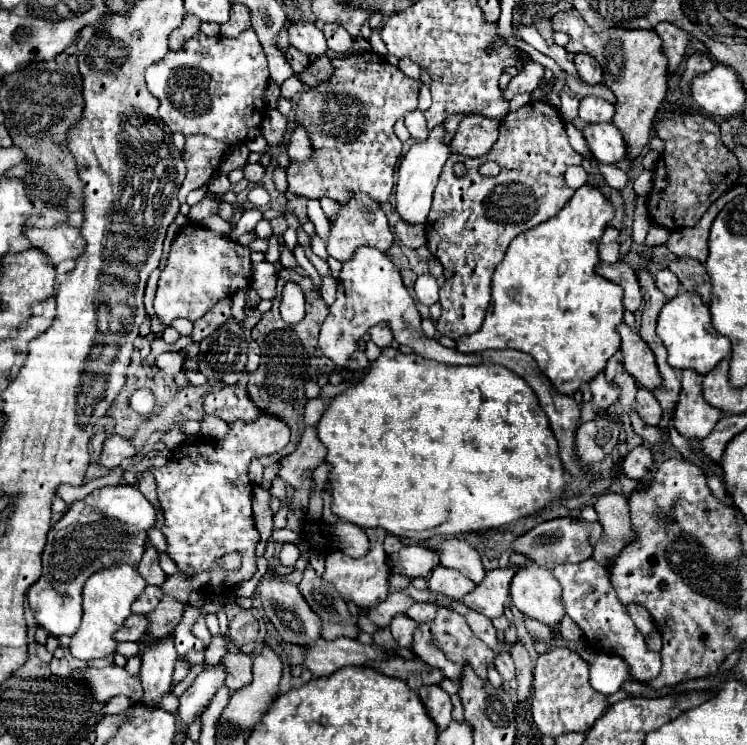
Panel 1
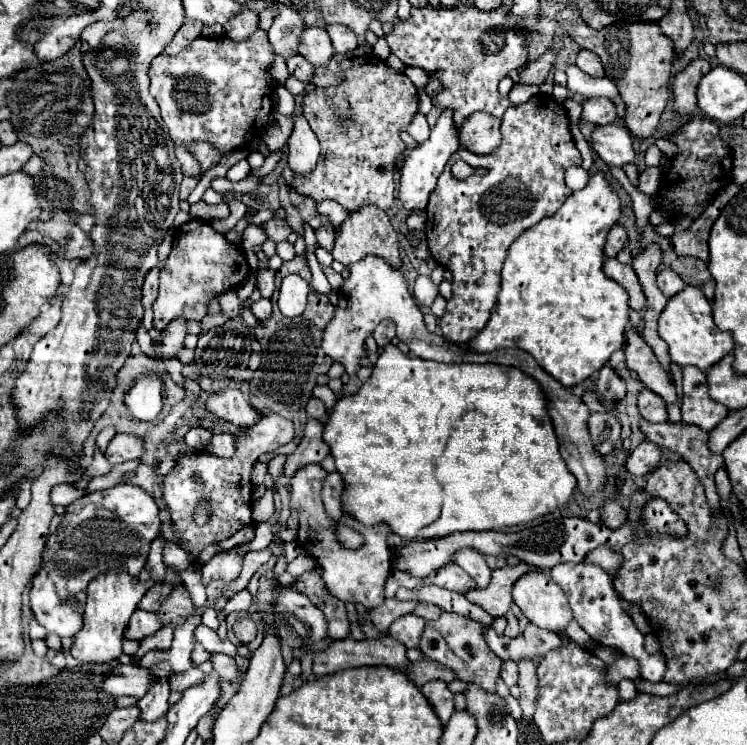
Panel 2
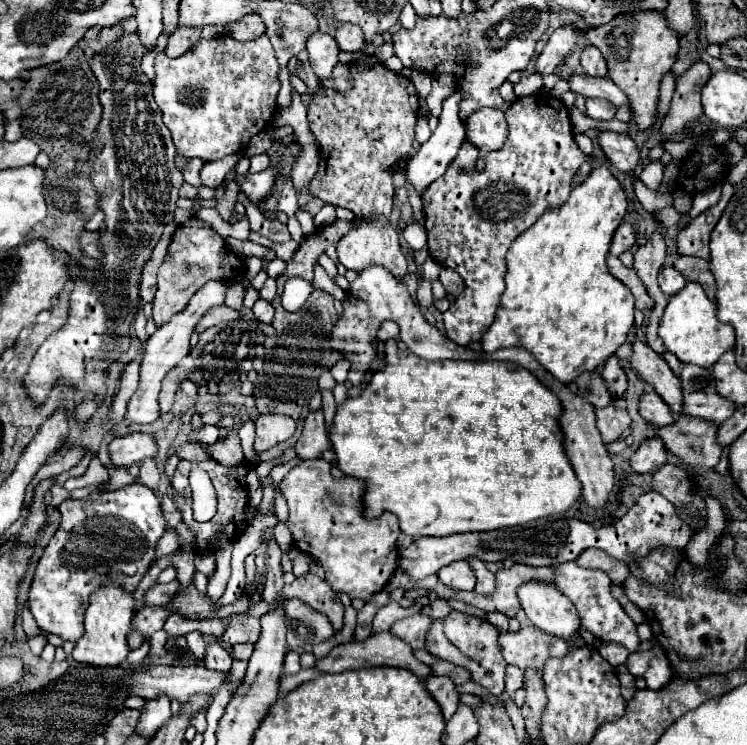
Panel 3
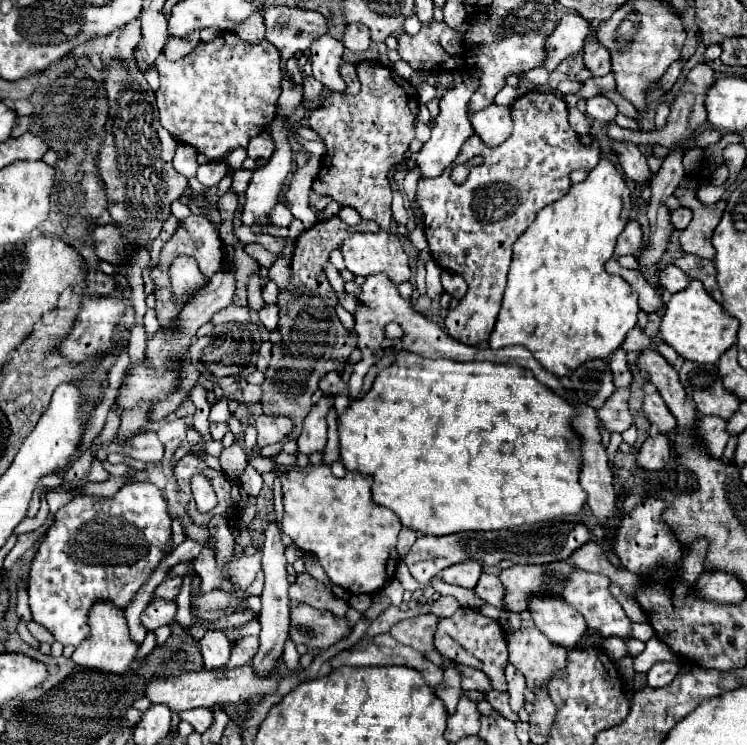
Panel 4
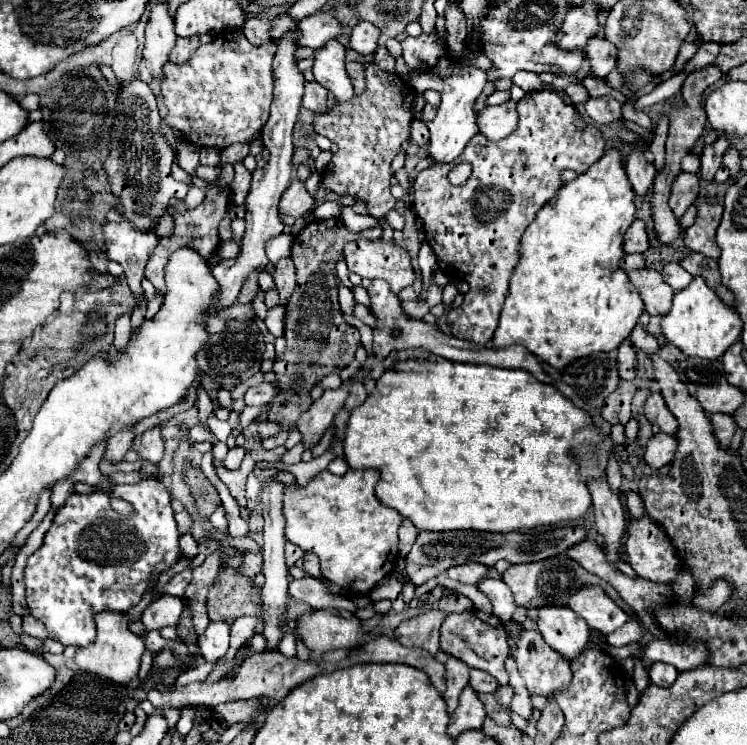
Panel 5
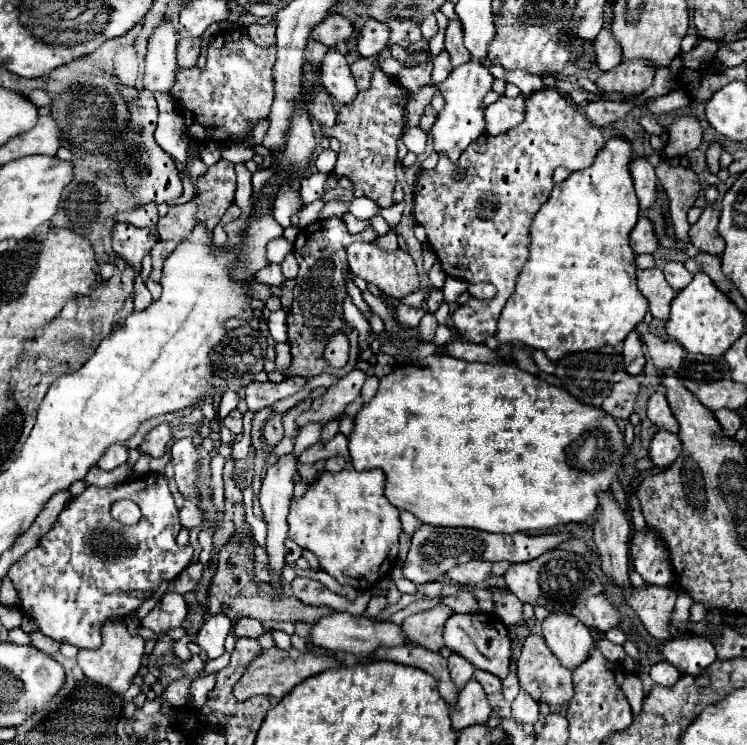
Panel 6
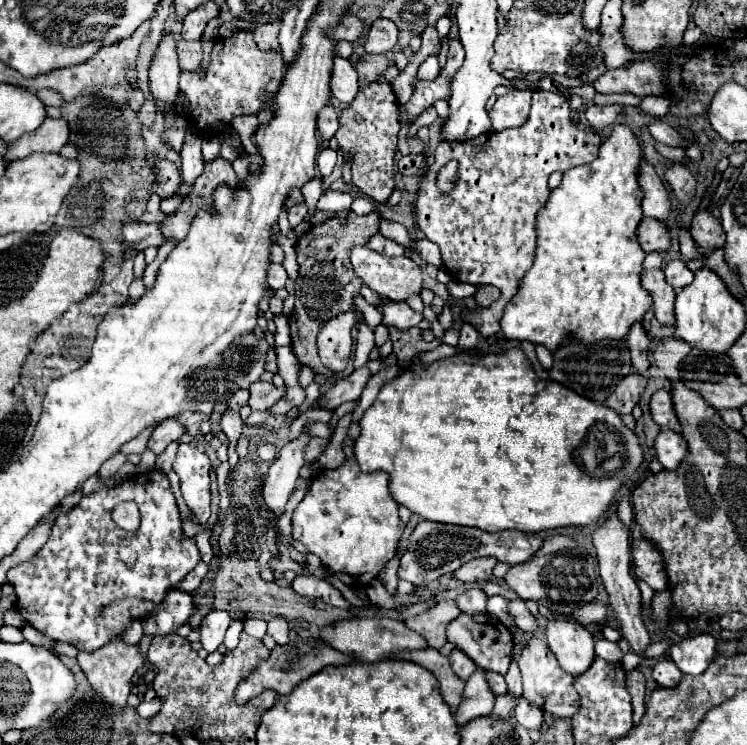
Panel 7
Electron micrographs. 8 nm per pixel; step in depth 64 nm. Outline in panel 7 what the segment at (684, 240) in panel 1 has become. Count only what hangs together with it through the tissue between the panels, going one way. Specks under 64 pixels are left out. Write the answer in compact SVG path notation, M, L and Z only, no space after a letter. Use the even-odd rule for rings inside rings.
M698 210L694 214L690 234L692 234L696 246L706 248L706 250L722 248L724 240L726 240L724 230L720 226L720 220L712 212L708 212L708 210Z

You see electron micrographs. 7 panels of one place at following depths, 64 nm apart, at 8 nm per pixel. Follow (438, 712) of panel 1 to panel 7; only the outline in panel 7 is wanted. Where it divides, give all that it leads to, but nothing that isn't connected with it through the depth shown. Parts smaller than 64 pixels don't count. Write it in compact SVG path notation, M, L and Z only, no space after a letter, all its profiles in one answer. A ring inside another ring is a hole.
M458 648L452 650L452 654L448 656L450 664L452 664L452 670L456 676L460 676L460 680L468 680L472 676L472 672L478 668L464 652L460 652Z

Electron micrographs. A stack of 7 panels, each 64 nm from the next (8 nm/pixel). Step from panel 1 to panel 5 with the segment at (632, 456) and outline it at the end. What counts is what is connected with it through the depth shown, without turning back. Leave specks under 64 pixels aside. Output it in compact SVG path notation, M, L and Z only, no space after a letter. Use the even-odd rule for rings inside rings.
M658 432L644 446L644 462L652 468L662 468L662 466L670 464L670 460L674 458L676 446L678 446L678 442L674 436Z

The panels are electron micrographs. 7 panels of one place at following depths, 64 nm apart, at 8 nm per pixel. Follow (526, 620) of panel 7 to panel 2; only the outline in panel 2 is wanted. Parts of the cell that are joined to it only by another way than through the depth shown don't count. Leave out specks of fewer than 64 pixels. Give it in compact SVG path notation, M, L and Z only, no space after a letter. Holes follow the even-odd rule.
M460 548L458 552L452 554L450 562L458 564L460 568L464 568L464 572L468 572L476 580L478 588L486 588L488 586L488 582L490 582L490 568L486 566L484 556L480 552L476 552L472 548Z

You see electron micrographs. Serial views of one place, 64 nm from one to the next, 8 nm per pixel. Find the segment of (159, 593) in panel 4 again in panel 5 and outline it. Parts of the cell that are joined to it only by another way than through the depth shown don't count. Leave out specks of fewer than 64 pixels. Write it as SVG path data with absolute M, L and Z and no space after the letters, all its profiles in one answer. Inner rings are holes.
M186 568L184 572L180 572L180 574L176 574L168 584L164 584L164 588L162 588L162 594L174 594L174 596L184 596L184 590L186 590L186 586L190 584L190 580L192 580L192 570L190 568Z

